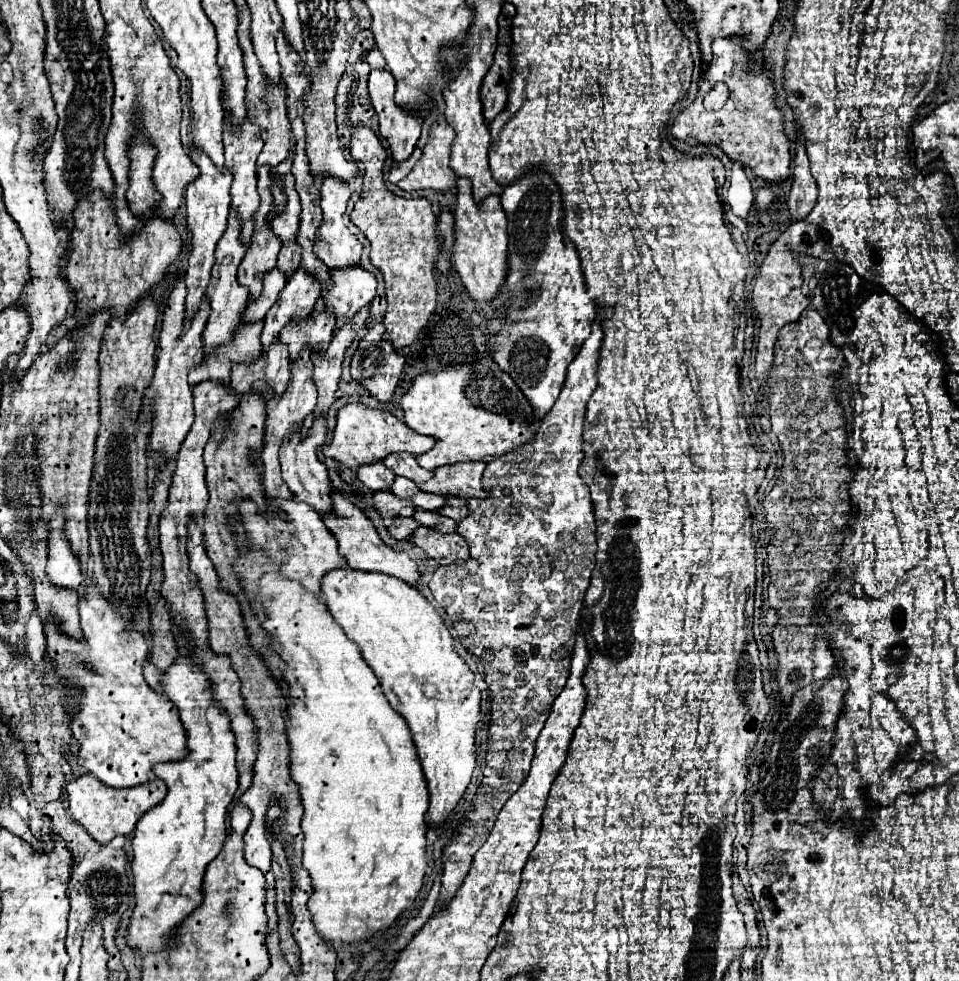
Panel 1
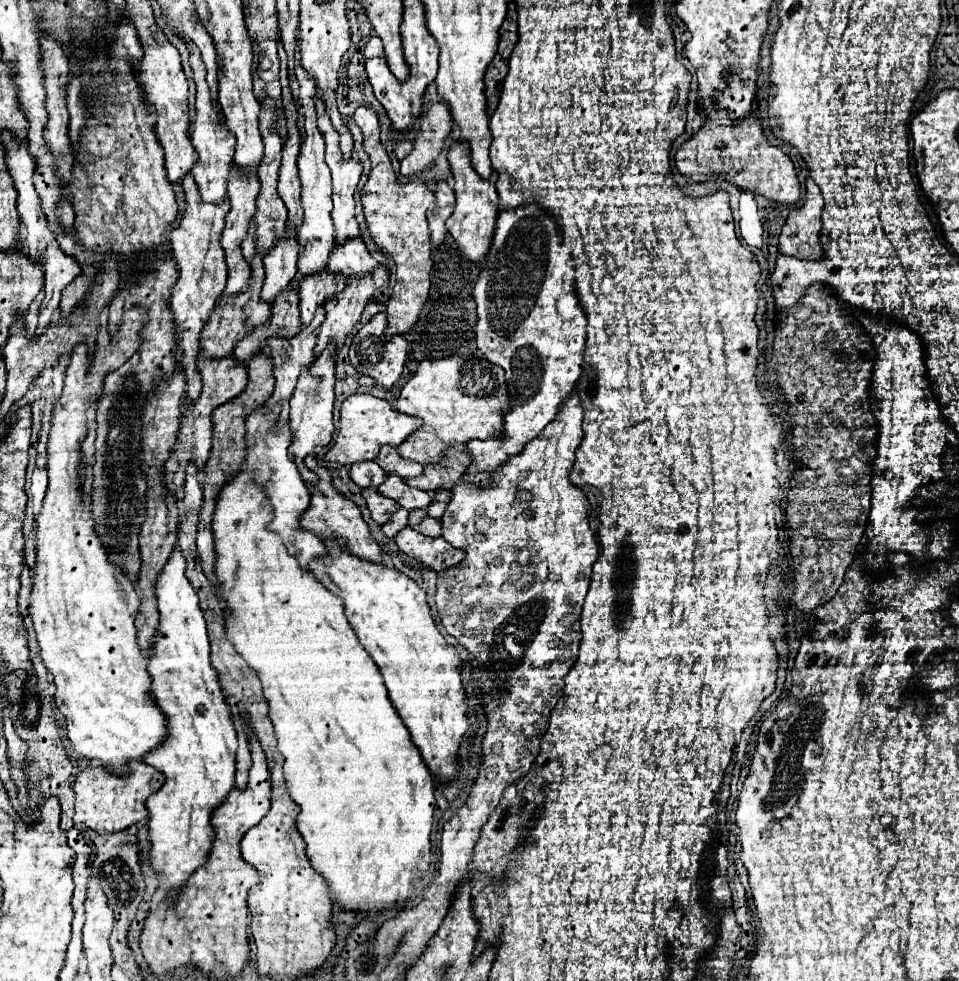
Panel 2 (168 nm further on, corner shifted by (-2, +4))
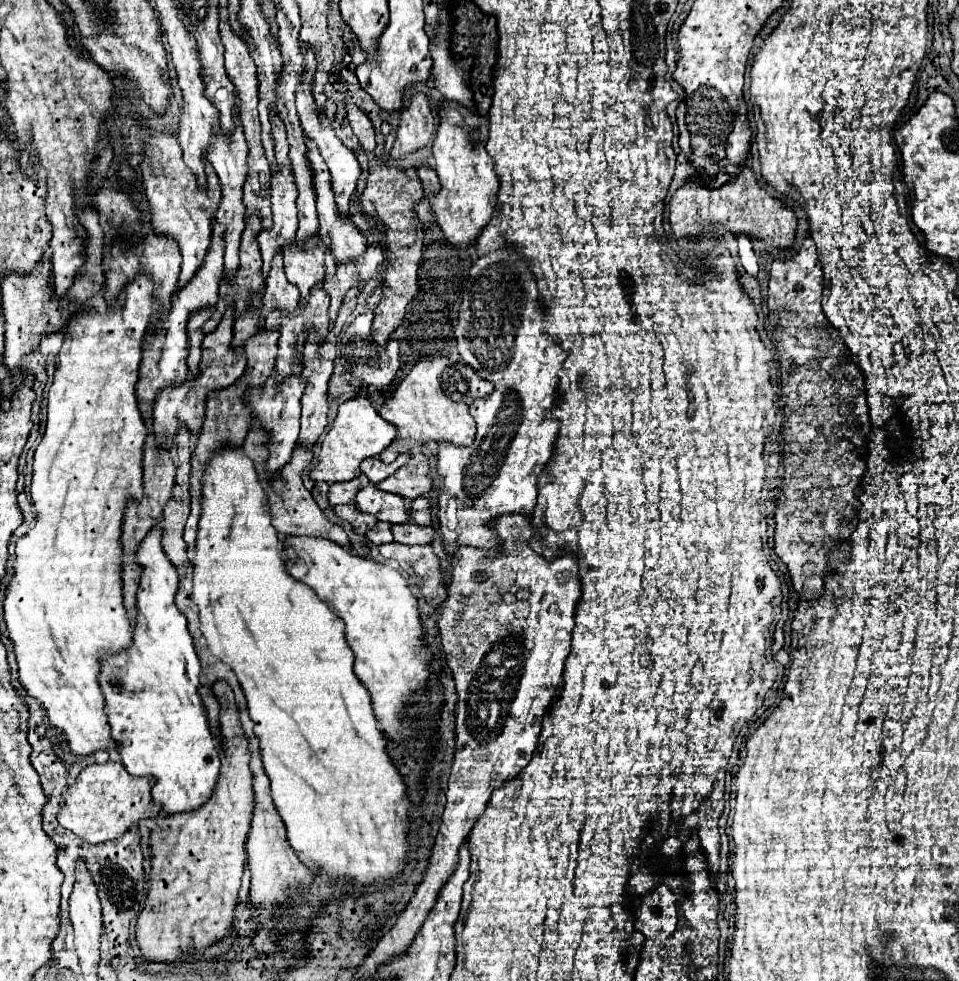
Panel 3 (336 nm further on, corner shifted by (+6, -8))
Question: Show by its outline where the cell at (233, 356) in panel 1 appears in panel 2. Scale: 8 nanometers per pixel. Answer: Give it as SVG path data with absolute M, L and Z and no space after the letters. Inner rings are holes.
M256 253L254 259L250 261L252 267L252 277L248 281L248 289L244 293L238 295L222 295L206 323L206 327L202 329L202 355L210 357L210 359L222 359L226 355L232 355L234 345L246 335L250 333L254 327L262 325L264 321L268 321L270 317L270 303L260 301L260 291L262 291L262 283L264 283L264 265L262 265L262 257Z

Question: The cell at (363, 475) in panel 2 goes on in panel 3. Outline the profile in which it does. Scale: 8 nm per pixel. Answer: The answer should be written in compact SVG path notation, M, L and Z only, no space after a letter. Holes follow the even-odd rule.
M364 475L352 479L352 481L348 481L348 483L332 483L332 485L330 485L330 493L328 493L328 501L330 501L332 505L338 505L338 503L354 503L356 493L358 493L362 487L366 487L368 483L370 483L370 481L368 481L368 477L364 477Z

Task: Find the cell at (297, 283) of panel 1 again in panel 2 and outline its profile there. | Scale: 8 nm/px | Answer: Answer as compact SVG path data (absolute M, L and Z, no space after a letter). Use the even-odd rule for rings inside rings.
M296 53L296 79L300 83L300 95L298 101L304 111L306 119L306 137L302 143L302 151L298 157L298 169L300 169L300 181L302 181L302 207L304 207L304 223L298 229L298 243L300 243L300 255L298 255L298 273L294 281L298 283L302 277L318 273L326 267L330 251L334 247L334 225L332 225L332 181L328 173L328 165L324 161L324 137L320 137L316 129L316 109L312 103L312 93L316 93L316 81L312 75L302 67L300 55Z

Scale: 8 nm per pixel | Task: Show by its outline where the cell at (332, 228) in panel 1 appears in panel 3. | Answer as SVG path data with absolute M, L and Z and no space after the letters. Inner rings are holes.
M310 51L308 59L304 61L304 77L302 77L302 85L296 89L296 109L298 109L298 115L300 115L300 123L304 127L304 133L308 139L312 139L316 143L316 147L320 149L320 155L324 157L326 165L328 165L328 171L330 171L330 179L332 179L332 191L334 191L334 199L336 199L336 207L338 207L338 213L340 217L348 217L348 203L350 203L350 197L356 189L356 181L360 177L360 165L354 157L354 153L342 145L342 141L336 137L334 129L332 127L324 127L318 119L318 107L314 103L314 95L312 95L312 85L314 85L314 73L316 73L316 55L314 51Z

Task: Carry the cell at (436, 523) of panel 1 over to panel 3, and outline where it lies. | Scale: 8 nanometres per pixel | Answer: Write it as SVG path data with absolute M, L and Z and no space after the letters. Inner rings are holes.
M400 523L400 525L392 527L392 535L394 535L396 543L422 545L422 543L432 543L434 529L422 527L422 525L412 525L412 523Z

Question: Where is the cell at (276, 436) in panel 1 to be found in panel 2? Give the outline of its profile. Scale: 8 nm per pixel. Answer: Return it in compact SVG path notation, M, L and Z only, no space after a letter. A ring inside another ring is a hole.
M318 307L318 313L314 315L314 319L310 321L310 325L306 329L302 329L296 337L288 339L288 337L270 337L268 339L268 347L270 347L270 355L272 355L272 361L274 361L274 377L276 377L276 387L274 387L274 393L270 395L270 399L266 401L266 407L274 407L276 403L282 403L282 413L280 413L280 419L278 423L288 423L288 401L292 397L292 389L296 387L296 381L300 377L300 371L304 367L308 367L316 357L314 357L314 347L316 347L316 337L318 337L318 331L320 331L320 325L324 321L324 315L326 311L322 307Z

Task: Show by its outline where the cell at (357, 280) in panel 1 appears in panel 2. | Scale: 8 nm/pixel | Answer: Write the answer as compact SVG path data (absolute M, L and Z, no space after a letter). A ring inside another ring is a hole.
M354 237L346 239L342 245L334 245L328 259L328 271L344 273L344 277L362 277L372 273L376 263L378 261L372 257L362 237Z

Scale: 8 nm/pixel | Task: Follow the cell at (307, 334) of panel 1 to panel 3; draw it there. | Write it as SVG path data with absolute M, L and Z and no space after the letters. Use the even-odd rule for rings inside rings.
M320 237L308 241L302 249L292 243L284 253L286 277L300 289L300 305L308 301L310 291L326 279L324 273L324 245Z

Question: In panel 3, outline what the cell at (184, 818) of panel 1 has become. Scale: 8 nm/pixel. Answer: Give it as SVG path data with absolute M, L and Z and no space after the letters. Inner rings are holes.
M156 525L138 547L136 561L140 561L144 573L138 587L138 617L132 645L126 653L104 657L100 685L106 697L106 713L112 727L112 737L118 743L118 753L122 755L126 771L130 775L156 777L156 783L152 787L152 801L162 807L164 815L174 815L198 809L212 797L220 775L220 755L218 743L208 727L204 703L198 695L198 677L202 665L196 655L194 639L188 631L186 617L178 611L174 603L174 595L178 589L178 573L170 559L164 555L160 539L162 531L160 525Z

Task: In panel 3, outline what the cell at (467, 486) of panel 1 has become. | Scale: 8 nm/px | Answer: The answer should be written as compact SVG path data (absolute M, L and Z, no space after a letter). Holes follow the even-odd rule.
M412 453L408 463L400 467L392 477L384 479L376 485L382 491L398 493L406 499L416 499L432 491L432 479L430 479L430 461L424 453Z

